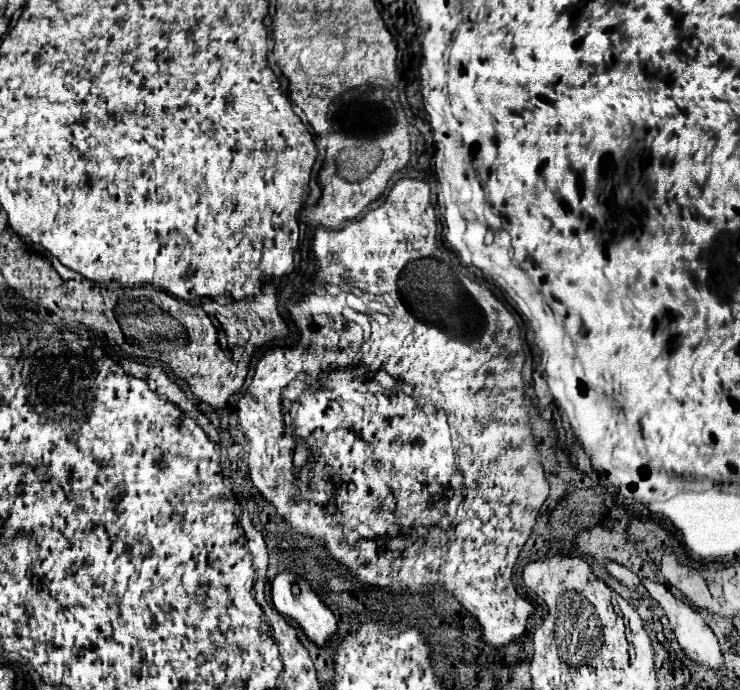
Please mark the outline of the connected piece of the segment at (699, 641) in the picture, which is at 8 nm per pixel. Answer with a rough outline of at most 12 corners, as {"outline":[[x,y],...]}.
{"outline":[[642,579],[690,659],[718,669],[720,645],[698,611]]}

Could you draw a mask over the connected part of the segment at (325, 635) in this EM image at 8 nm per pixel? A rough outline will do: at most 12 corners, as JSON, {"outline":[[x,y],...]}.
{"outline":[[306,579],[272,581],[272,601],[316,645],[336,633],[336,617]]}

